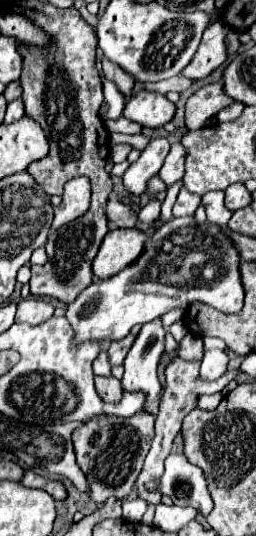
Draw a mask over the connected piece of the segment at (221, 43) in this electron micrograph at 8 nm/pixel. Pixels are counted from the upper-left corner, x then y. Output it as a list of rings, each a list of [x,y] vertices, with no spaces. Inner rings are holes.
[[[217,20],[215,24],[211,24],[203,34],[193,62],[189,62],[182,74],[191,80],[201,80],[207,78],[215,68],[219,68],[227,60],[227,34],[229,26],[225,26],[225,22]]]

